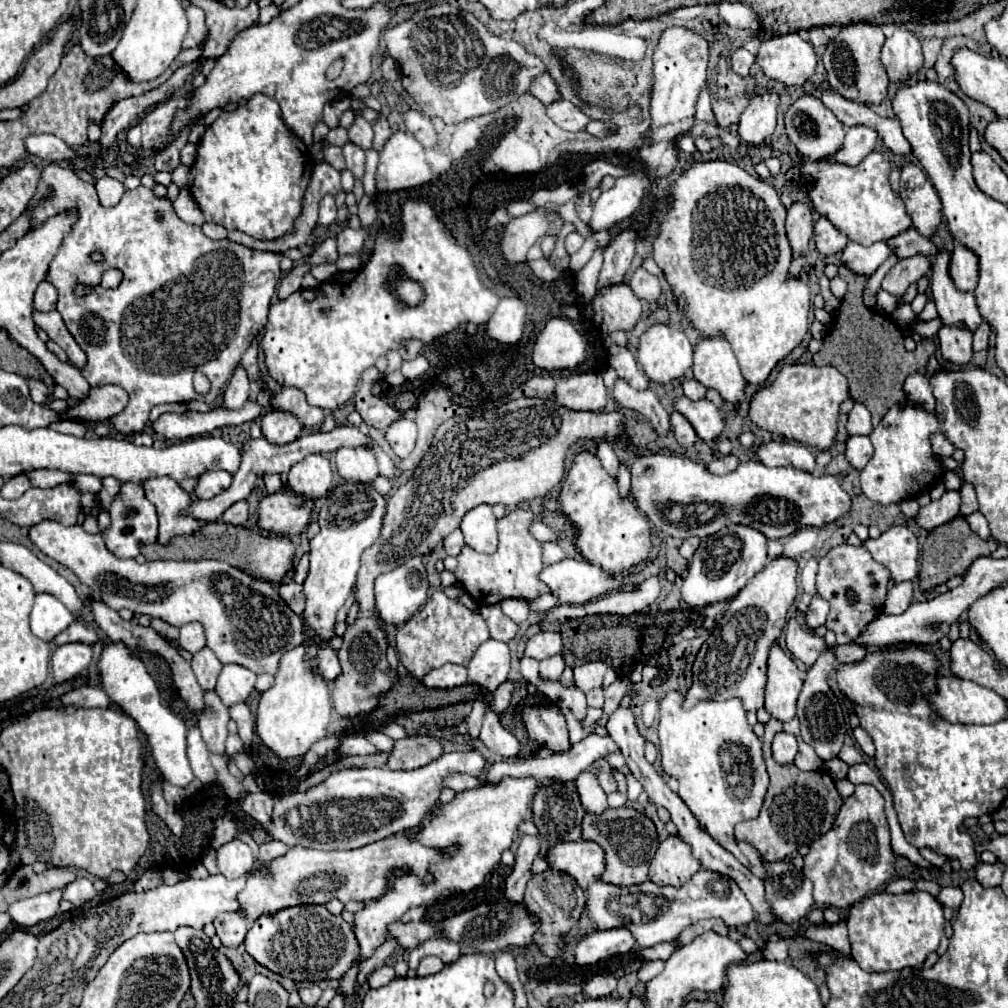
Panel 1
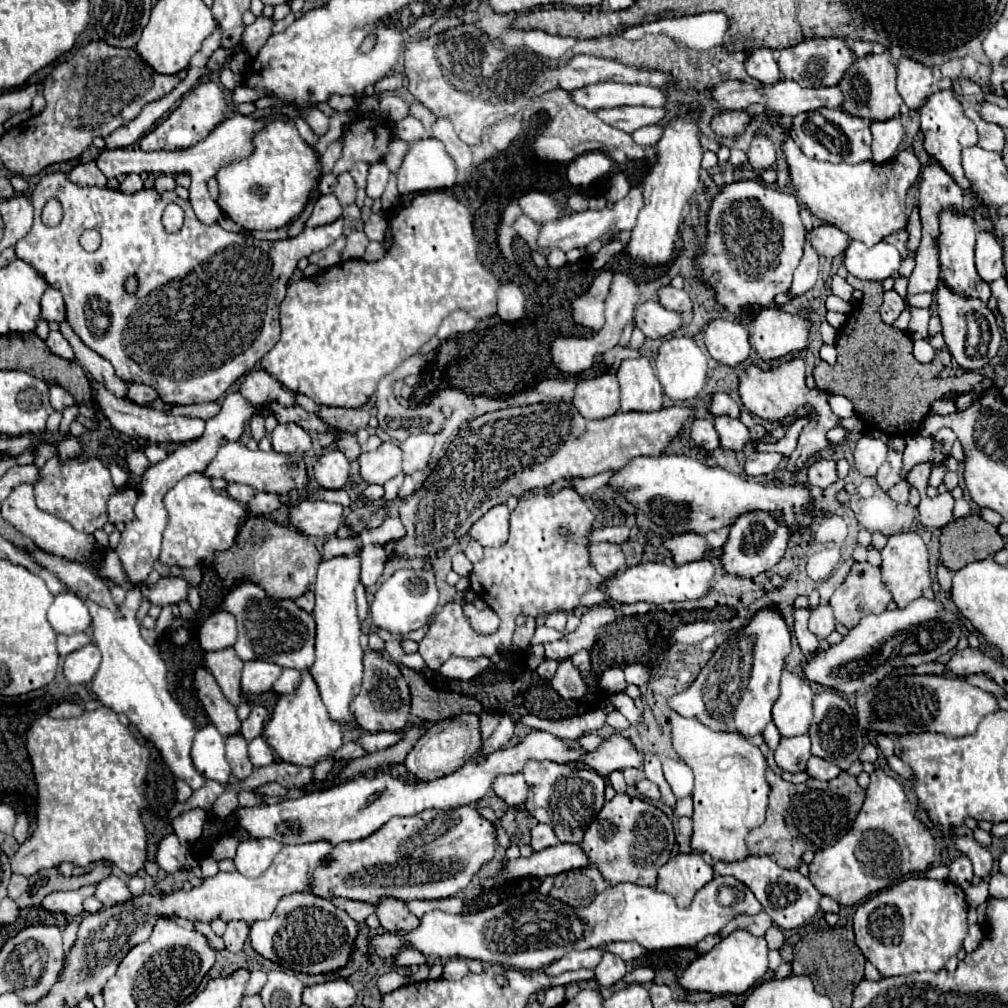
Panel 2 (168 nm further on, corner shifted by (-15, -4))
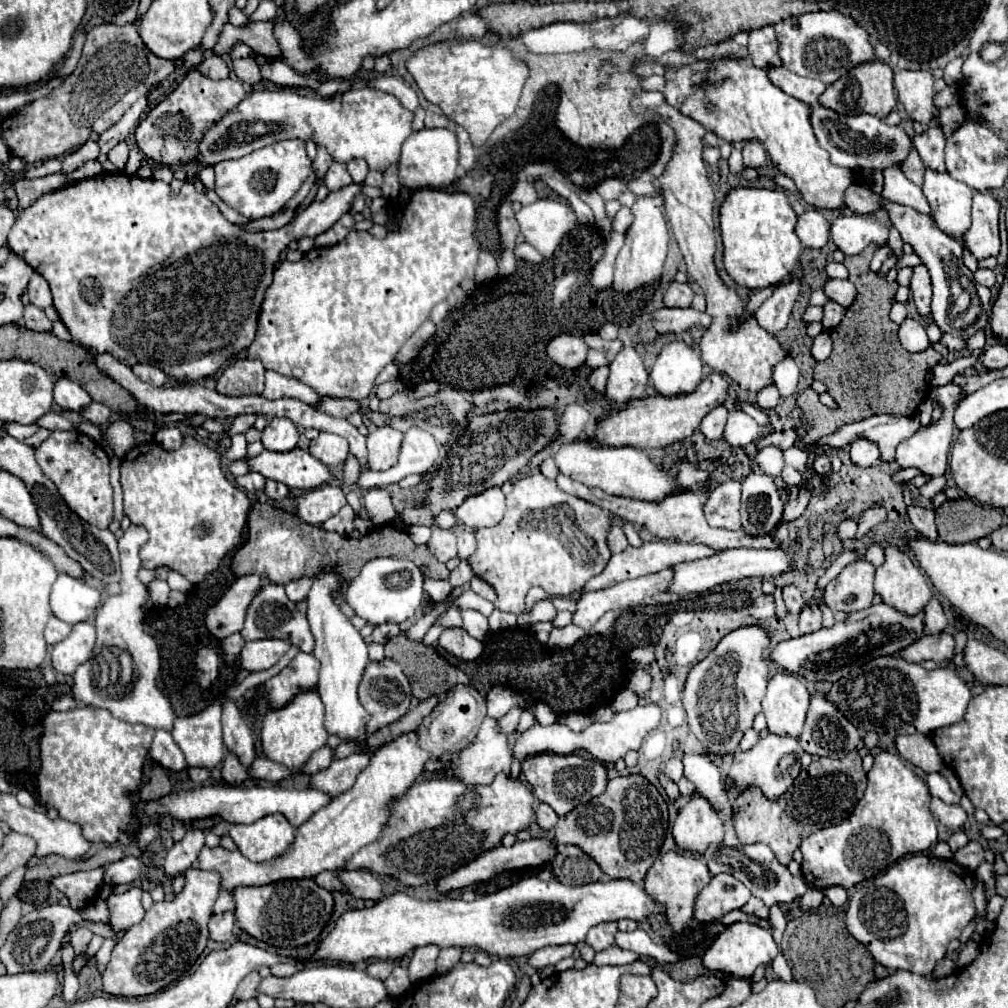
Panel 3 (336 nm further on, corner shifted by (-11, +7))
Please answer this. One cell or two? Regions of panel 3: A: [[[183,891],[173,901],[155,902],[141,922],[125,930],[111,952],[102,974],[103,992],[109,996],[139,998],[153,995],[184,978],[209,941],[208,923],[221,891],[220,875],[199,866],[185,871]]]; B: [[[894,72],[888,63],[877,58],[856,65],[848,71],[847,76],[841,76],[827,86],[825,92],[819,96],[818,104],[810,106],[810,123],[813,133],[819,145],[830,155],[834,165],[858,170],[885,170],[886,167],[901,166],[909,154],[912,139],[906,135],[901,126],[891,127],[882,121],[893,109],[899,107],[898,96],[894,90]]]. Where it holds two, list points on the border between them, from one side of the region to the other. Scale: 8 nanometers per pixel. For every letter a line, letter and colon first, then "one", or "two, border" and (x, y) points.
A: one
B: two, border (818, 104), (828, 106), (841, 114), (856, 114), (864, 111), (881, 119)

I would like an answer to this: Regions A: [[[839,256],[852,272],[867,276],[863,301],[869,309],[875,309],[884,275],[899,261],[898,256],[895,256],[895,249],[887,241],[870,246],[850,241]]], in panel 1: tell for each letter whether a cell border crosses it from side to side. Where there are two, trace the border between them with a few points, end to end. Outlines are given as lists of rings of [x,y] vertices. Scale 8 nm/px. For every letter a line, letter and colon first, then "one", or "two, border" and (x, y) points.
A: two, border (894, 255), (890, 255), (867, 277)

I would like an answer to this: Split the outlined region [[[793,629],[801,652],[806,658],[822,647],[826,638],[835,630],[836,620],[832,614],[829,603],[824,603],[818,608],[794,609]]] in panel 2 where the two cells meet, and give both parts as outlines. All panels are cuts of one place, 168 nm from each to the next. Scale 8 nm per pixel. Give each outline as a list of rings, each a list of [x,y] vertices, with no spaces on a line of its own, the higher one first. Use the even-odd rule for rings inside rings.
[[[824,603],[818,608],[810,609],[808,627],[819,641],[825,643],[826,638],[835,630],[836,620],[832,614],[829,603]]]
[[[797,608],[794,609],[794,624],[793,629],[795,632],[795,638],[797,643],[801,647],[801,652],[806,658],[809,658],[815,653],[818,648],[824,645],[824,642],[819,641],[815,634],[810,632],[808,627],[808,621],[810,618],[810,609]]]

